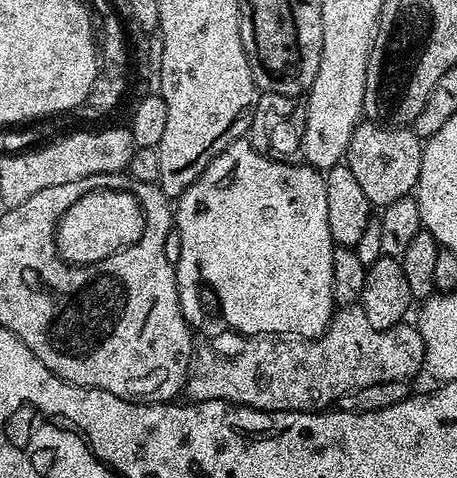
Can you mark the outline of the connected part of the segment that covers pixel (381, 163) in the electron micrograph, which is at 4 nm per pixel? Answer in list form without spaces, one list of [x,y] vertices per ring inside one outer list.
[[[362,121],[354,129],[354,137],[350,137],[346,165],[350,173],[354,173],[362,193],[366,193],[373,208],[382,209],[392,201],[415,192],[423,152],[422,140],[407,126],[395,127]]]

